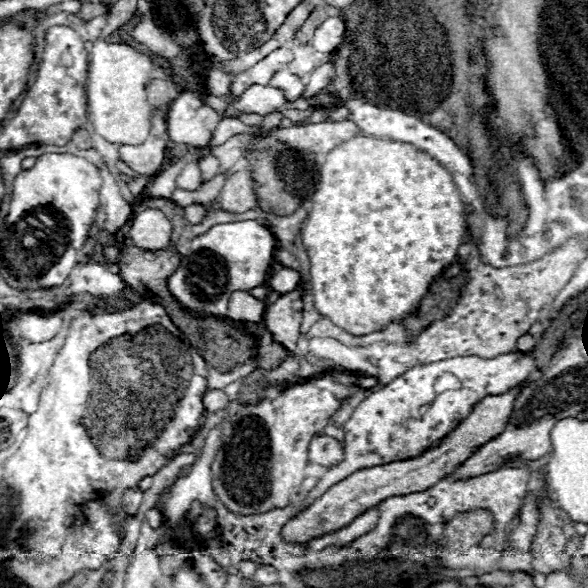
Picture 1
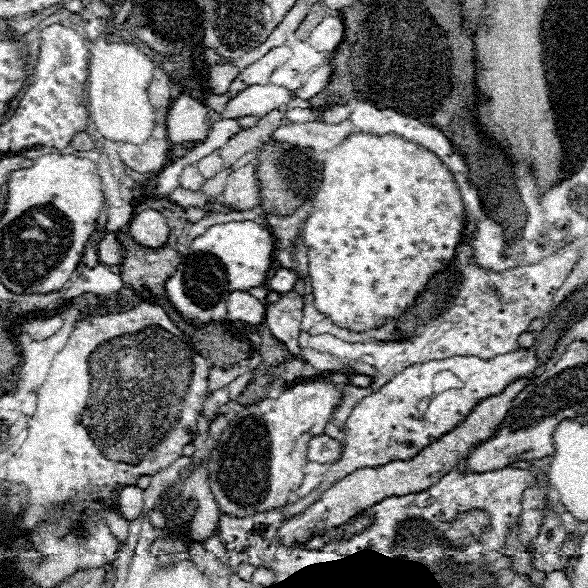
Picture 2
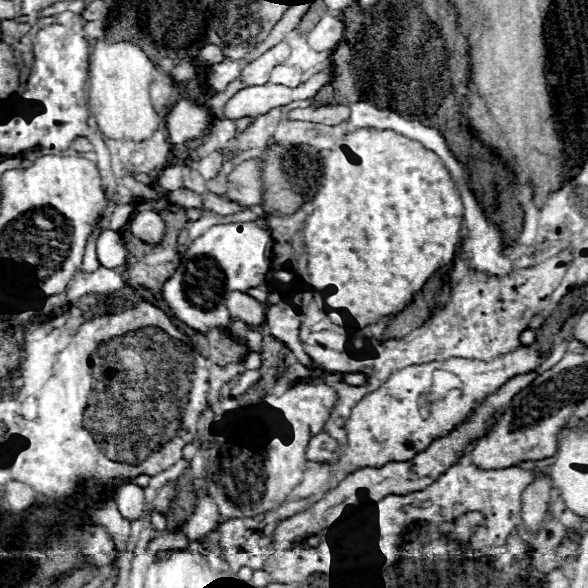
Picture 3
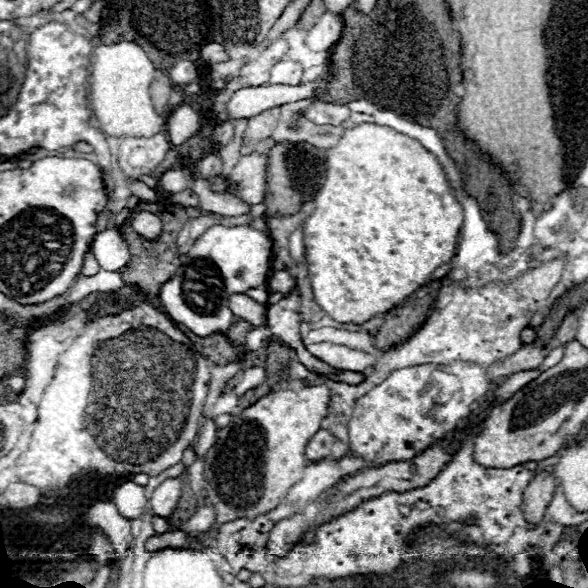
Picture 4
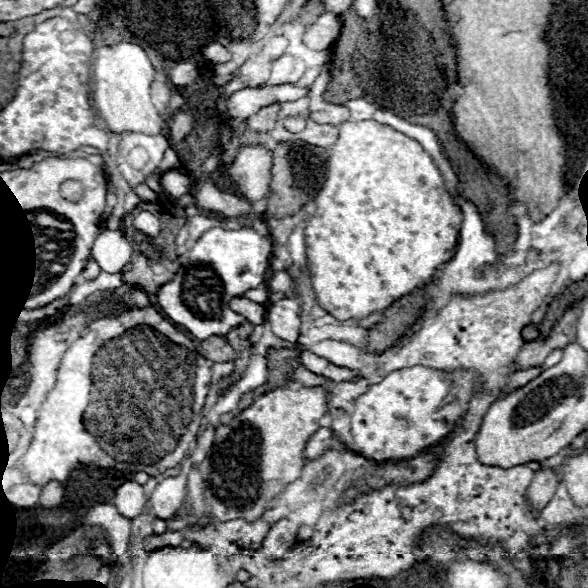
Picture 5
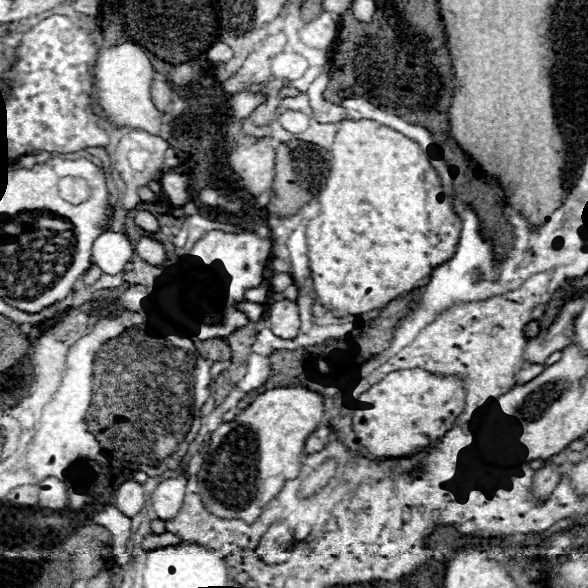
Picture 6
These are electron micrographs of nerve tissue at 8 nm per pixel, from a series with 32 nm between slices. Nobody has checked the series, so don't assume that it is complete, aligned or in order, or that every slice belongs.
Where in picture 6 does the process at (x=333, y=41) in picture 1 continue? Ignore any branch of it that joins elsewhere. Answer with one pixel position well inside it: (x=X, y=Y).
(x=319, y=34)

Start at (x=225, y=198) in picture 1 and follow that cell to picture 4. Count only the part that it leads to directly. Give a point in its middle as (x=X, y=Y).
(x=250, y=175)

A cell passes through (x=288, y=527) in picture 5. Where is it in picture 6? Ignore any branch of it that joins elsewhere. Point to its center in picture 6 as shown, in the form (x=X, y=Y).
(x=278, y=540)

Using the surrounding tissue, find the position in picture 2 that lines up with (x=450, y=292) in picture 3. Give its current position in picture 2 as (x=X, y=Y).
(x=450, y=292)

